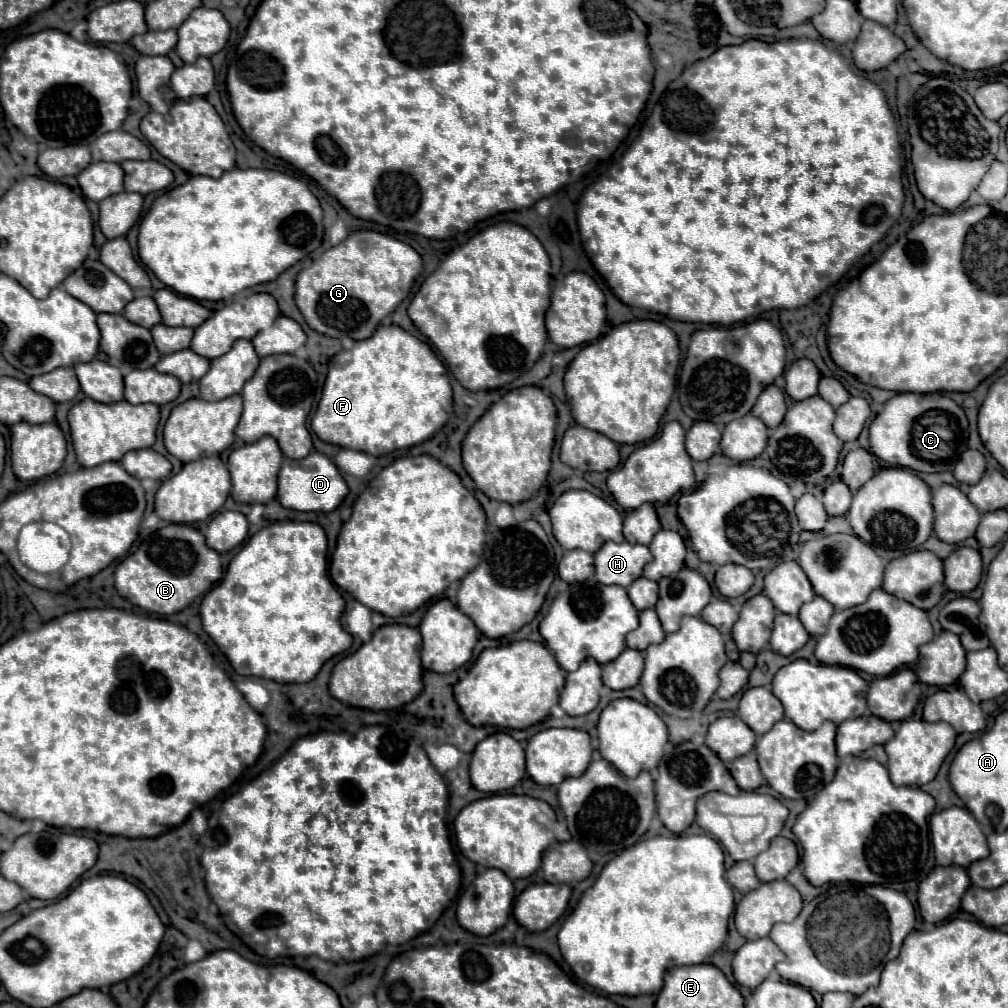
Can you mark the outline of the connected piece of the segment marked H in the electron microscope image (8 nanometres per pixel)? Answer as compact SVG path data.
M607 541L595 553L595 577L603 585L621 585L627 589L637 577L643 575L643 567L651 559L653 555L645 545Z

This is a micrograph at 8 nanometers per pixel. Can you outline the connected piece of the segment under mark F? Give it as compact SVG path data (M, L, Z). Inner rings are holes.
M381 325L369 339L331 359L311 427L327 443L379 457L431 439L451 413L449 377L431 347L397 325Z

